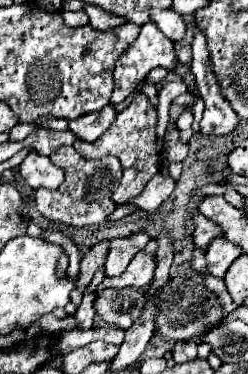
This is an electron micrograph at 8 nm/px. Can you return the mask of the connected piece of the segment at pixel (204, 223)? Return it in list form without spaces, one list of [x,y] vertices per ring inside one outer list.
[[[194,214],[194,226],[196,226],[194,234],[192,234],[194,236],[194,246],[200,252],[206,252],[214,238],[224,236],[224,230],[220,228],[220,224],[214,224],[212,220],[208,220],[202,214]]]

